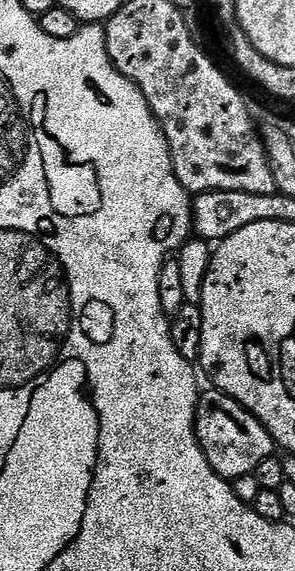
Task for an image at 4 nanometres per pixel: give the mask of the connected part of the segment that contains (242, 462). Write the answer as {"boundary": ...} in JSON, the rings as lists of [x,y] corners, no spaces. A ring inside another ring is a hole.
{"boundary":[[[214,388],[208,391],[208,394],[206,391],[200,397],[199,406],[195,409],[195,435],[203,455],[222,478],[234,480],[246,474],[254,474],[261,460],[276,453],[275,439],[242,404]]]}

